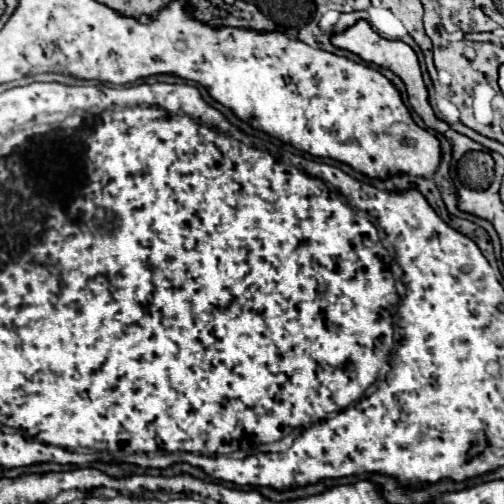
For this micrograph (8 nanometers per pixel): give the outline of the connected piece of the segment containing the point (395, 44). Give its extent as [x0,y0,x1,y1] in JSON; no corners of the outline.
[330,20,484,158]

